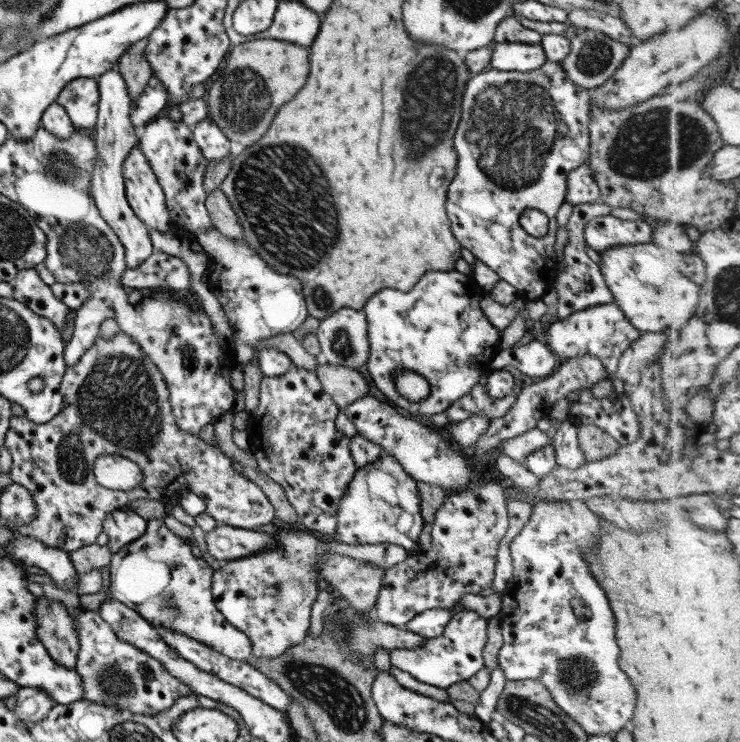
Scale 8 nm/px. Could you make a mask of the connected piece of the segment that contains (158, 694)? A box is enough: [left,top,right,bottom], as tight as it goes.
[72,610,193,715]

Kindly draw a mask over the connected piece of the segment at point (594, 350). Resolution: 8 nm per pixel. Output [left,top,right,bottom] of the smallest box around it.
[545,303,640,367]

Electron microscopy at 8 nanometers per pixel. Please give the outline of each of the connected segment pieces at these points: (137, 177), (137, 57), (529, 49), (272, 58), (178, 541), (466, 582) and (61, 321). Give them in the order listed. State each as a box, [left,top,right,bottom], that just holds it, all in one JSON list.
[[122,142,170,232],[115,38,152,101],[489,43,546,73],[203,39,309,148],[112,519,252,661],[373,481,508,628],[10,267,75,332]]

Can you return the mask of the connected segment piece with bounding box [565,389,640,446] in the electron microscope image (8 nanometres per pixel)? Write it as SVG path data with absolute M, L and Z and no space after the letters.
M585 390L566 394L569 418L582 424L592 424L614 437L619 446L633 442L640 426L627 396L617 398L615 392L601 399Z

